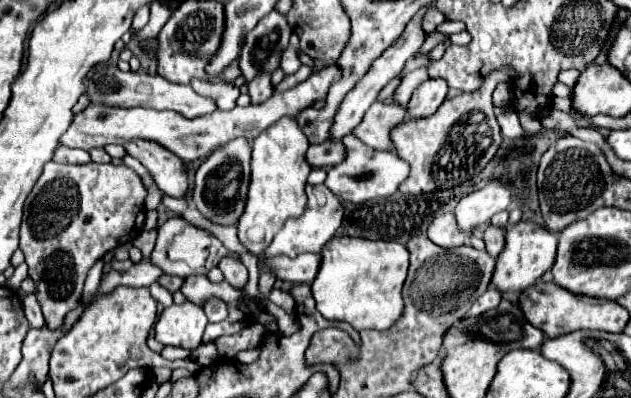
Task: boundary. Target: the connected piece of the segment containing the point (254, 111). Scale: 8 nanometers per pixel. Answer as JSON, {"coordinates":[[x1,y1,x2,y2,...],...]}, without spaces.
{"coordinates":[[337,63,325,65,323,69,313,71,313,75,305,79,303,83,299,83,297,87,283,93,273,93,267,99,267,103,235,107,231,111,217,109,209,115,201,115,195,119,187,119,175,111,151,111,143,107,123,109,123,107,109,107,105,103,89,103,83,111,75,113,69,129,61,135,59,145,91,151,91,149,103,149,105,145,111,145,111,143,125,145,133,139,145,139,145,141,155,141,167,147,179,159,183,159,185,163,191,163,191,161,211,155,217,147,229,143,231,139,245,137,253,141,257,135,261,135,267,127,271,127,271,123,277,123,281,117,299,115,303,109,313,107,317,101,325,101,329,87,337,83,339,79,341,79,341,67]]}

